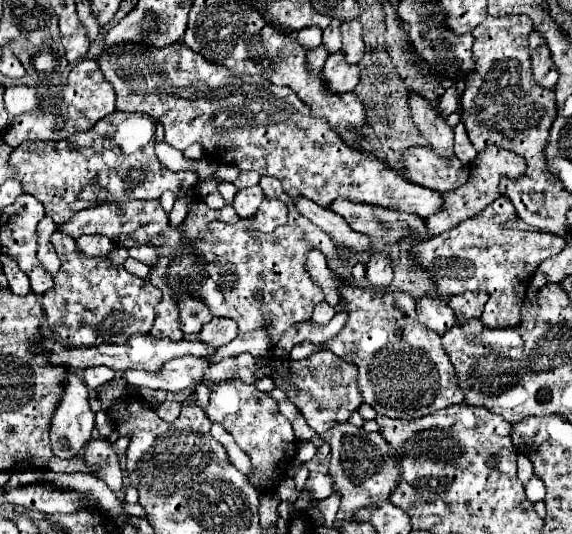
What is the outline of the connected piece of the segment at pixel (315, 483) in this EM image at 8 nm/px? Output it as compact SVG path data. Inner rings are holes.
M312 471L308 475L308 487L312 489L312 497L316 501L320 499L326 499L332 495L332 481L326 473L318 473L318 471Z

